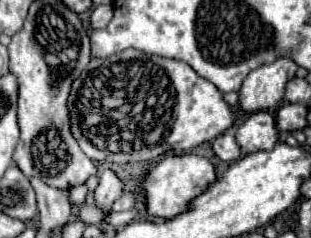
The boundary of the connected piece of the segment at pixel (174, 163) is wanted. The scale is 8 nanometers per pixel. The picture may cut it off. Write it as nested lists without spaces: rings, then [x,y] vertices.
[[[174,155],[164,157],[160,163],[156,163],[144,177],[142,177],[142,189],[144,189],[144,207],[148,215],[172,219],[180,211],[186,211],[188,203],[208,187],[216,179],[216,167],[198,155]]]

